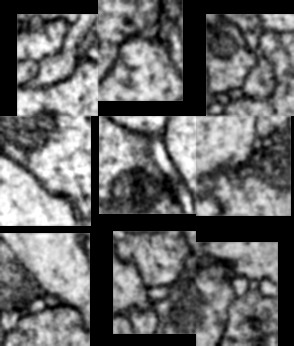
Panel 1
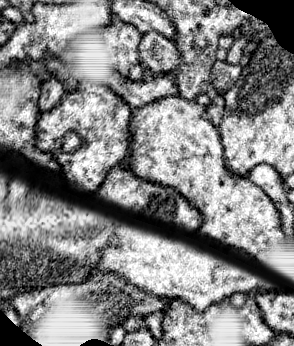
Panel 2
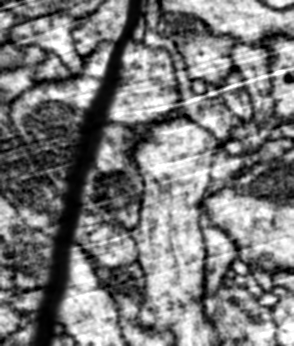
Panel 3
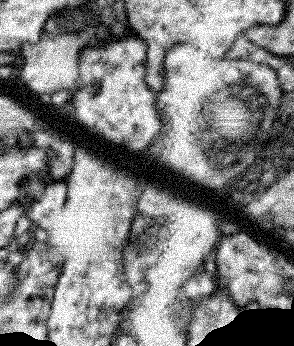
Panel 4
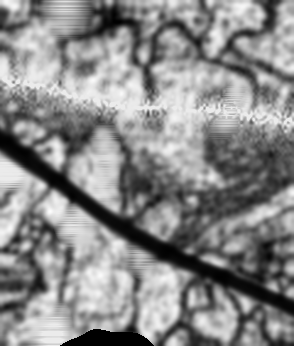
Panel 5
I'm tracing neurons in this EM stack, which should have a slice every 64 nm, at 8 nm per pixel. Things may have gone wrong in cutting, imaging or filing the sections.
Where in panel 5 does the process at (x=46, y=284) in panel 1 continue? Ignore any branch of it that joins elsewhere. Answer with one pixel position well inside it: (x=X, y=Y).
(x=161, y=285)

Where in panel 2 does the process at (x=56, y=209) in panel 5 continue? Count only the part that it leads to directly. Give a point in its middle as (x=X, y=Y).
(x=266, y=177)

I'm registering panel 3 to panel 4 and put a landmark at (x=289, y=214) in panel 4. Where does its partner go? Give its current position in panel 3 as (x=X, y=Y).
(x=17, y=237)

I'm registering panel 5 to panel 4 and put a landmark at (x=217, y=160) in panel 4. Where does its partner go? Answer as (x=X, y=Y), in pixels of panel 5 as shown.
(x=228, y=164)

